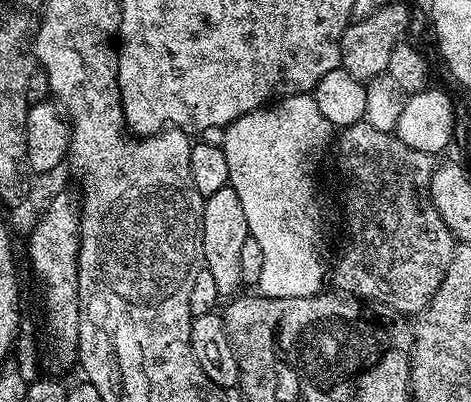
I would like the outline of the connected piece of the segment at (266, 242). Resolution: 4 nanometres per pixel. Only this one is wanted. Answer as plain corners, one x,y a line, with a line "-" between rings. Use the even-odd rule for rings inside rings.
307,93
279,98
263,109
255,109
234,119
223,130
222,148
230,166
228,184
242,202
248,236
258,239
262,250
262,275
258,286
261,297
313,297
325,288
330,269
324,266
320,250
320,205
316,202
316,164
320,152
334,141
334,127
318,111
318,103

